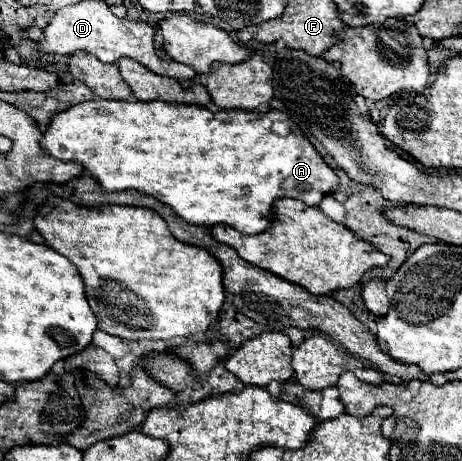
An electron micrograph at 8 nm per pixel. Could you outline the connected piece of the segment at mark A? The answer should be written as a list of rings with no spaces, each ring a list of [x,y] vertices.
[[[89,100],[83,104],[75,104],[63,112],[57,112],[51,120],[47,130],[41,136],[41,148],[61,162],[77,162],[81,164],[103,190],[117,192],[117,190],[139,190],[143,194],[149,194],[157,198],[159,202],[171,206],[177,216],[187,220],[195,226],[211,228],[215,224],[227,224],[243,234],[259,234],[269,226],[269,220],[273,216],[273,202],[277,198],[289,196],[297,198],[309,206],[317,206],[325,194],[331,194],[337,188],[337,176],[335,172],[325,164],[325,160],[317,154],[317,150],[311,146],[303,130],[285,114],[279,110],[267,110],[267,112],[245,112],[245,110],[209,110],[203,106],[185,106],[185,104],[167,104],[167,102],[121,102],[121,100]]]

